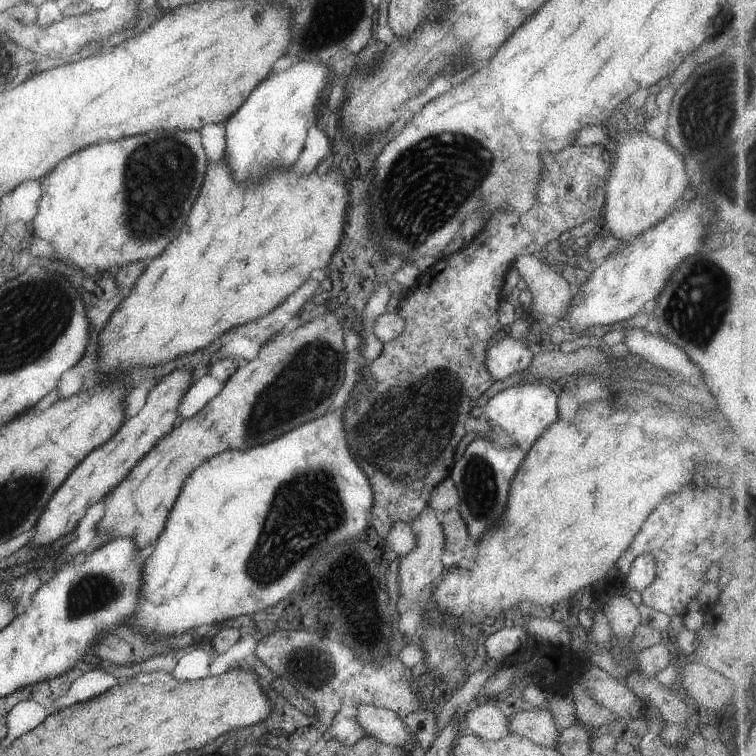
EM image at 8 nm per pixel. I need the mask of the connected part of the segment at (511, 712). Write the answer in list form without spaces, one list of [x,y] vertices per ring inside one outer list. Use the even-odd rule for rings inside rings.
[[[516,705],[508,708],[508,715],[506,726],[511,733],[520,734],[539,746],[554,748],[559,731],[547,709]]]

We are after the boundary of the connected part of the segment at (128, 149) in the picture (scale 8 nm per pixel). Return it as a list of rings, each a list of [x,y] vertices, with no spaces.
[[[150,130],[138,135],[123,137],[118,141],[100,142],[94,145],[86,146],[68,157],[61,160],[45,178],[43,178],[43,186],[41,186],[39,202],[37,202],[37,218],[31,219],[31,236],[45,240],[47,244],[53,246],[53,256],[51,258],[61,258],[61,262],[68,267],[75,267],[77,270],[85,272],[107,271],[110,266],[116,264],[120,266],[134,263],[135,261],[143,261],[153,258],[159,254],[159,250],[163,250],[181,230],[185,216],[201,188],[204,172],[208,164],[208,158],[205,156],[202,145],[202,138],[199,131],[180,131],[180,130]]]

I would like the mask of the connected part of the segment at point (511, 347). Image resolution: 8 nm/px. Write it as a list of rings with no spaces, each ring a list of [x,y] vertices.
[[[507,333],[486,346],[484,361],[493,378],[499,380],[526,369],[533,356],[523,342]]]

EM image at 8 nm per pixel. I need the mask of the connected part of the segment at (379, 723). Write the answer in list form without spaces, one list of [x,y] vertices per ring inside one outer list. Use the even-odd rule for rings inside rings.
[[[357,705],[354,719],[367,735],[387,745],[401,747],[405,754],[411,754],[417,744],[413,732],[389,709],[375,705]]]

